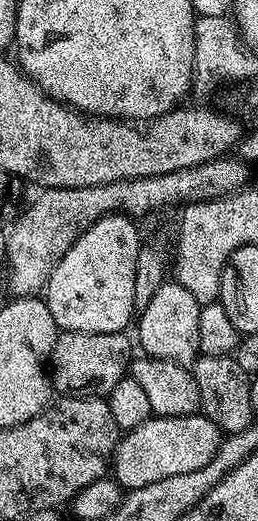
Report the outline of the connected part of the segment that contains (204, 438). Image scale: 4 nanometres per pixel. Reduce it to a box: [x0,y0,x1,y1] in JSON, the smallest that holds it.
[111,413,223,492]

